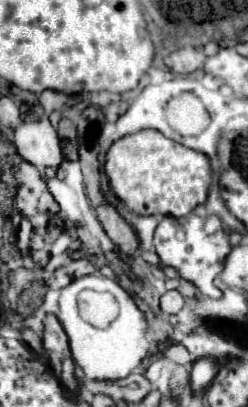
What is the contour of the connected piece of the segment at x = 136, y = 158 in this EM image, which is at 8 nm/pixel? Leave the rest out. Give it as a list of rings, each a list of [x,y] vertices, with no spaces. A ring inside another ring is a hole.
[[[141,130],[113,142],[105,156],[105,174],[109,178],[113,194],[123,202],[127,210],[139,216],[149,216],[149,214],[161,214],[173,218],[187,216],[195,206],[205,202],[211,184],[211,168],[209,168],[209,158],[205,154],[195,152],[183,144],[177,144],[155,130]]]

